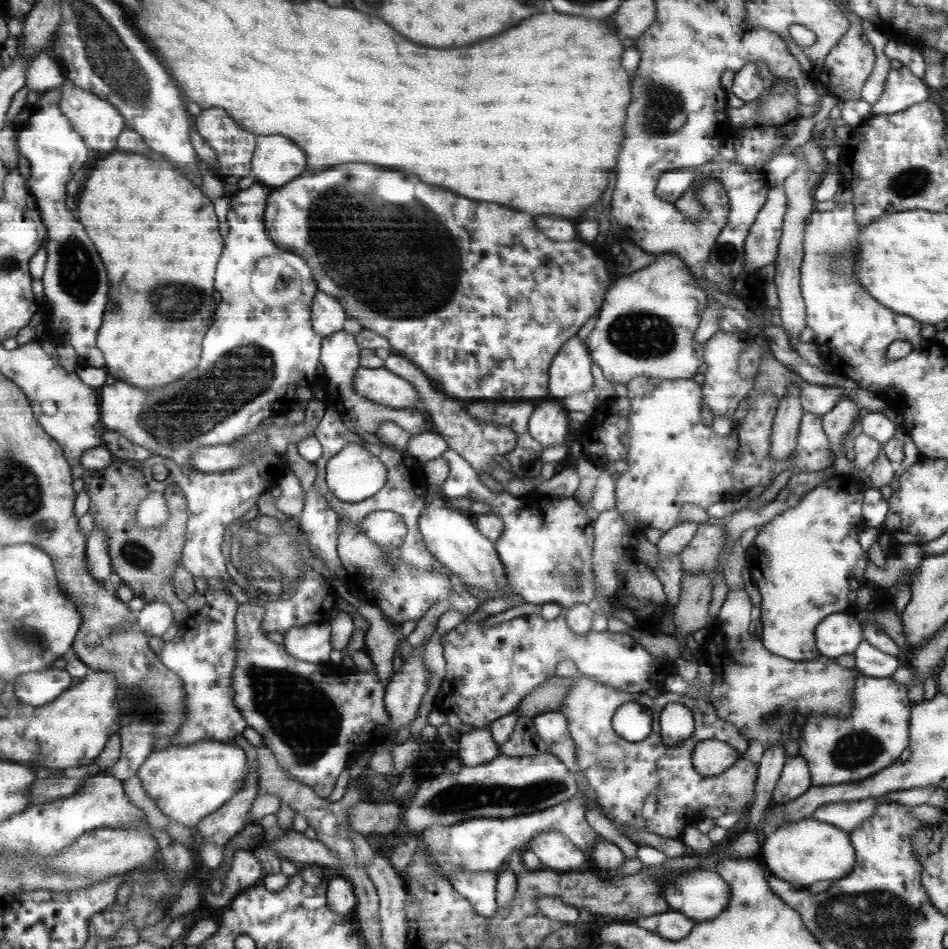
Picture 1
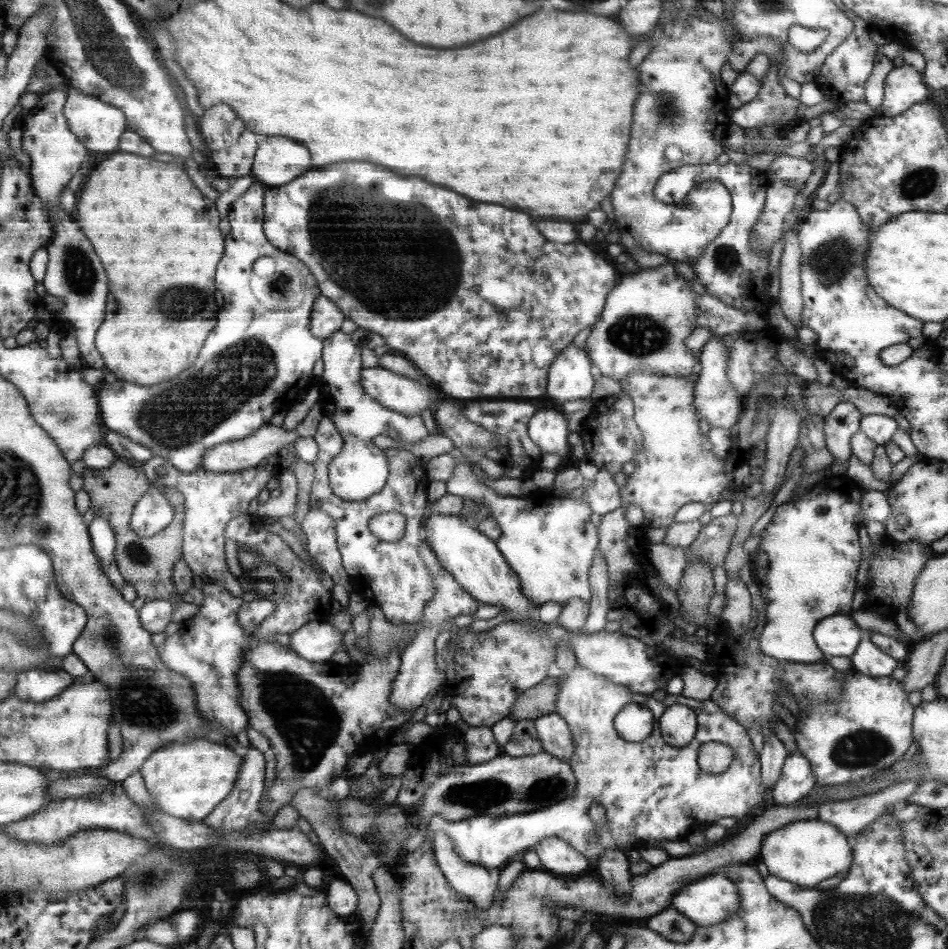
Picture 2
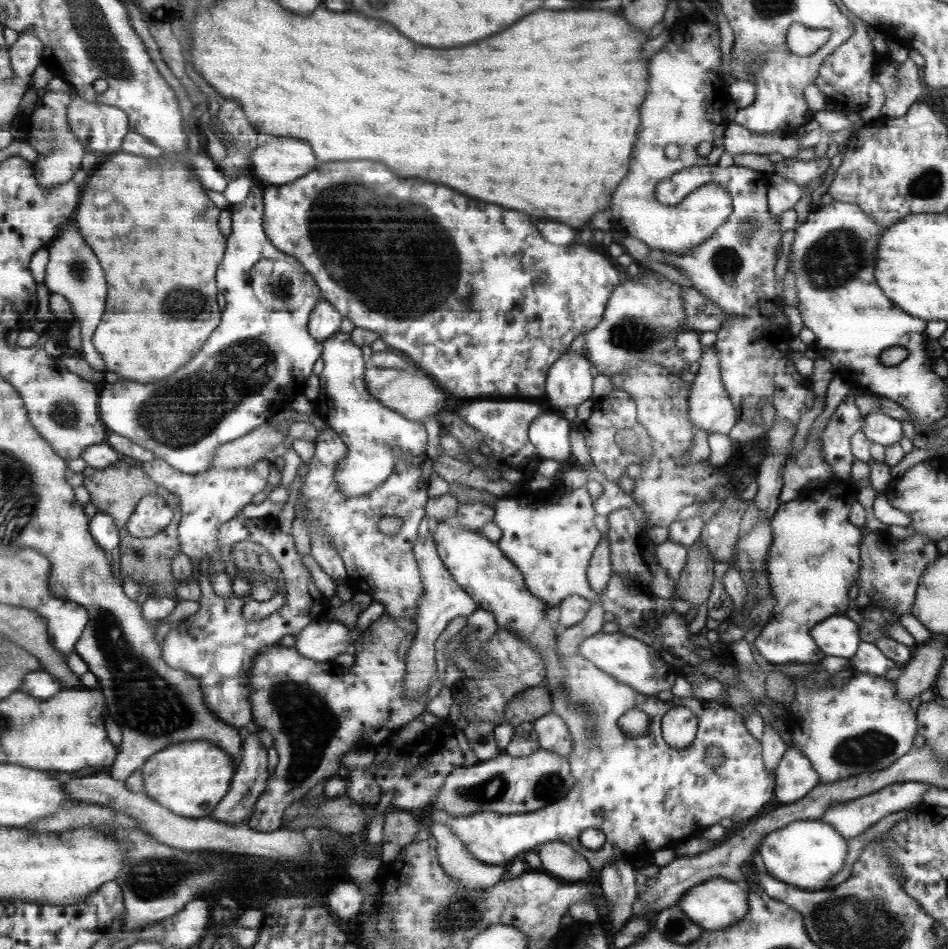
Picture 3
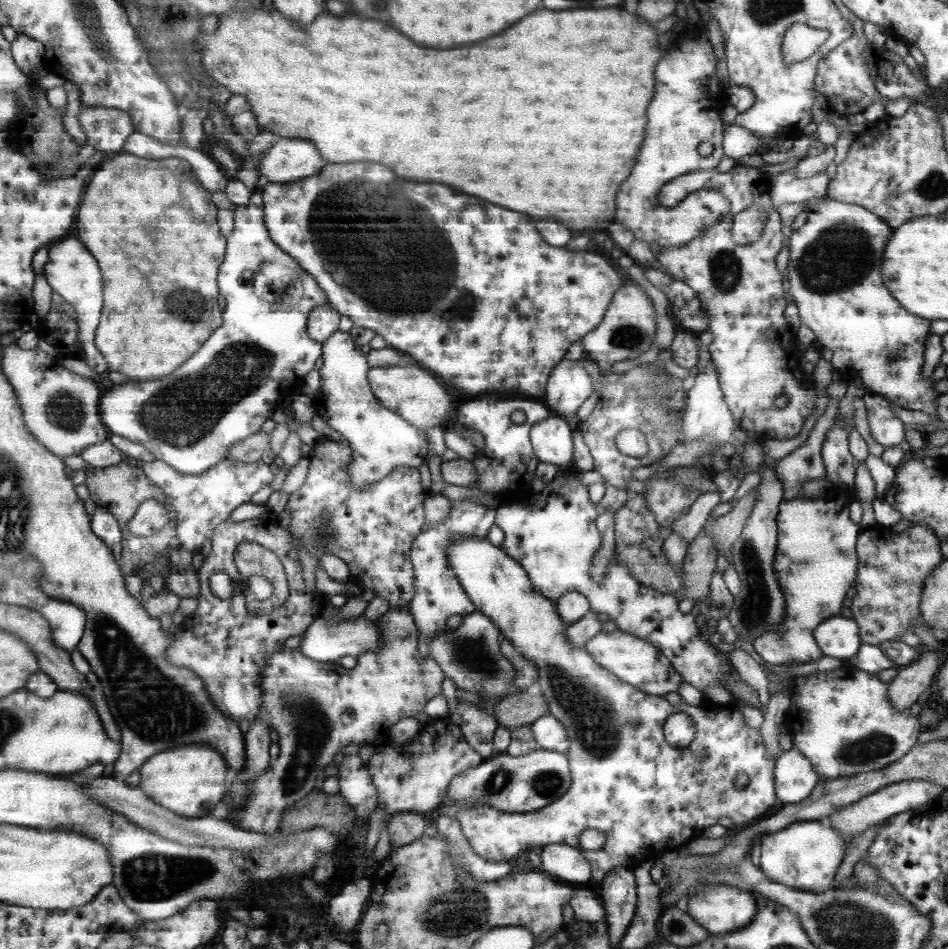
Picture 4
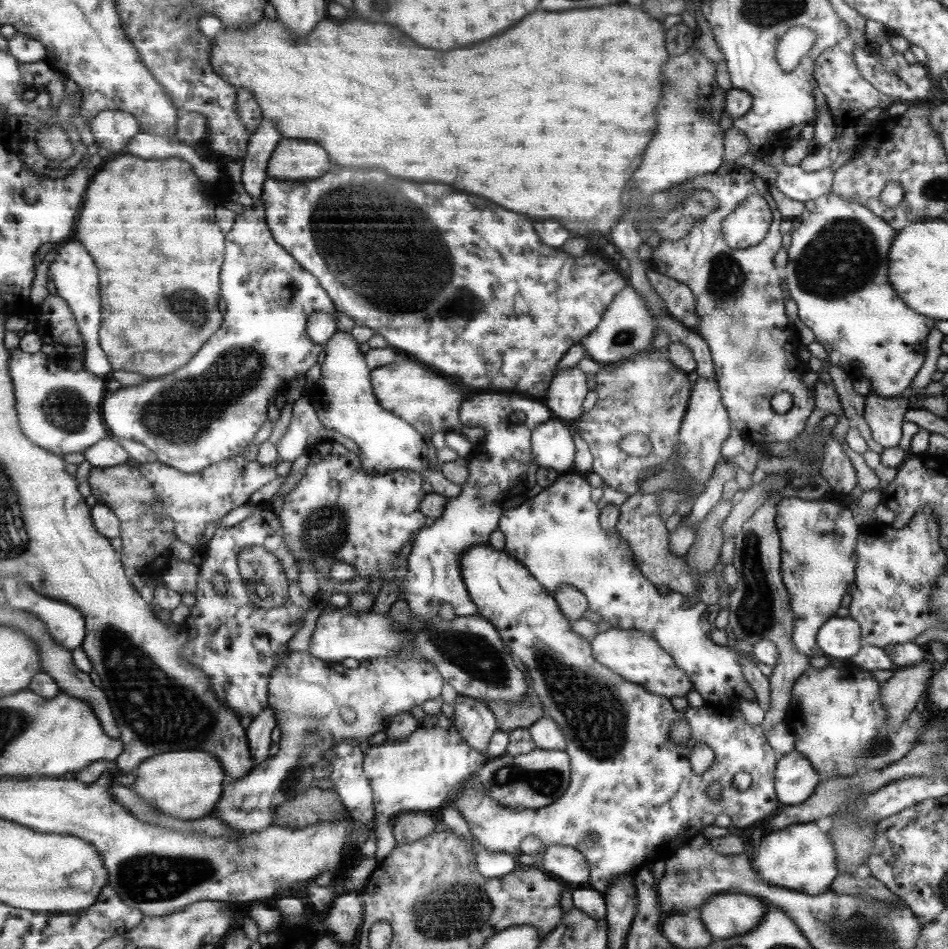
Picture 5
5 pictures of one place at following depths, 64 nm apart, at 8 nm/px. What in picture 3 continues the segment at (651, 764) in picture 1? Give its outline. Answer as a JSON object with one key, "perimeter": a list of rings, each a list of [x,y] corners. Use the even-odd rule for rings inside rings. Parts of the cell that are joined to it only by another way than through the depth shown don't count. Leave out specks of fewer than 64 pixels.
{"perimeter":[[[451,521],[434,522],[430,528],[430,533],[436,537],[438,554],[448,566],[453,579],[467,593],[470,593],[480,608],[494,613],[498,627],[506,627],[516,636],[532,643],[543,656],[546,662],[544,684],[551,692],[553,712],[564,720],[573,738],[572,752],[568,759],[569,765],[572,766],[572,774],[576,778],[573,790],[564,799],[549,807],[541,808],[540,811],[513,815],[478,812],[468,816],[450,816],[449,812],[432,810],[432,824],[439,822],[445,824],[455,836],[459,837],[459,841],[472,858],[490,866],[508,866],[515,858],[532,851],[534,846],[560,841],[571,845],[585,856],[592,866],[592,874],[599,876],[610,860],[632,861],[633,858],[645,860],[654,851],[670,848],[676,843],[695,838],[705,828],[719,823],[722,818],[732,818],[734,810],[736,810],[735,822],[748,820],[762,812],[762,808],[774,796],[774,777],[770,777],[770,772],[767,772],[760,741],[749,732],[741,713],[718,701],[701,701],[696,697],[673,697],[671,700],[662,701],[658,696],[648,696],[630,688],[630,685],[622,684],[616,677],[610,676],[579,653],[574,656],[561,656],[560,647],[557,644],[558,636],[549,618],[544,617],[544,610],[549,607],[548,604],[529,591],[528,585],[525,584],[524,573],[502,553],[499,543],[491,541],[482,533],[470,532],[462,526],[454,526]],[[680,705],[689,708],[699,718],[698,736],[689,747],[683,749],[666,744],[664,734],[661,732],[664,716]],[[635,706],[651,718],[649,729],[640,738],[631,738],[618,726],[618,719],[622,714]],[[709,746],[723,750],[723,763],[716,769],[704,762],[705,750]],[[596,810],[604,812],[604,815],[596,815],[594,813]],[[588,828],[596,828],[604,832],[606,836],[607,841],[596,850],[588,849],[580,843],[580,834]]]}

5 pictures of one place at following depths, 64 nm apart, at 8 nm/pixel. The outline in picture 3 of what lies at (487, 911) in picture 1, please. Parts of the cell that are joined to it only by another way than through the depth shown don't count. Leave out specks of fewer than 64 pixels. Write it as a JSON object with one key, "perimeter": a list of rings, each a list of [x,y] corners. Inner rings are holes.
{"perimeter":[[[445,824],[430,826],[431,835],[437,840],[441,864],[447,875],[464,888],[488,890],[503,880],[506,865],[490,866],[471,857],[459,837]]]}

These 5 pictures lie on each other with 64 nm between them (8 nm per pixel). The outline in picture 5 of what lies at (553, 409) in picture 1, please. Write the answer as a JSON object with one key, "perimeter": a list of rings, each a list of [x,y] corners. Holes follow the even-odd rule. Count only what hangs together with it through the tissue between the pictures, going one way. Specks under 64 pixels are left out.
{"perimeter":[[[558,418],[541,424],[532,431],[533,455],[540,467],[552,468],[558,474],[567,474],[574,466],[574,442],[570,428]]]}

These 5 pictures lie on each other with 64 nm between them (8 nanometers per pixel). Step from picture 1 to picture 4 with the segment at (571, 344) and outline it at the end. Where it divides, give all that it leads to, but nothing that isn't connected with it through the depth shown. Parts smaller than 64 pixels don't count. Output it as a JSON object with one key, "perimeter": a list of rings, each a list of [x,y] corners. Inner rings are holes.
{"perimeter":[[[565,358],[553,368],[549,376],[549,386],[545,388],[546,404],[558,415],[577,414],[580,405],[593,394],[593,384],[583,358]]]}

